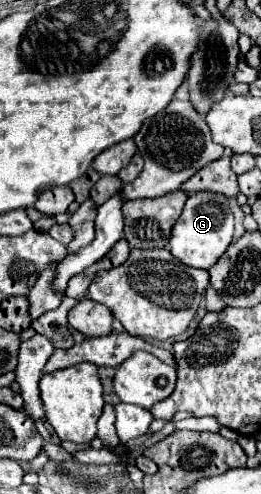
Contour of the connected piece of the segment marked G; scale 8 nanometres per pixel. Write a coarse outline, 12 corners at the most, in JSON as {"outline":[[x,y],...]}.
{"outline":[[189,195],[167,247],[209,269],[233,239],[227,197]]}

